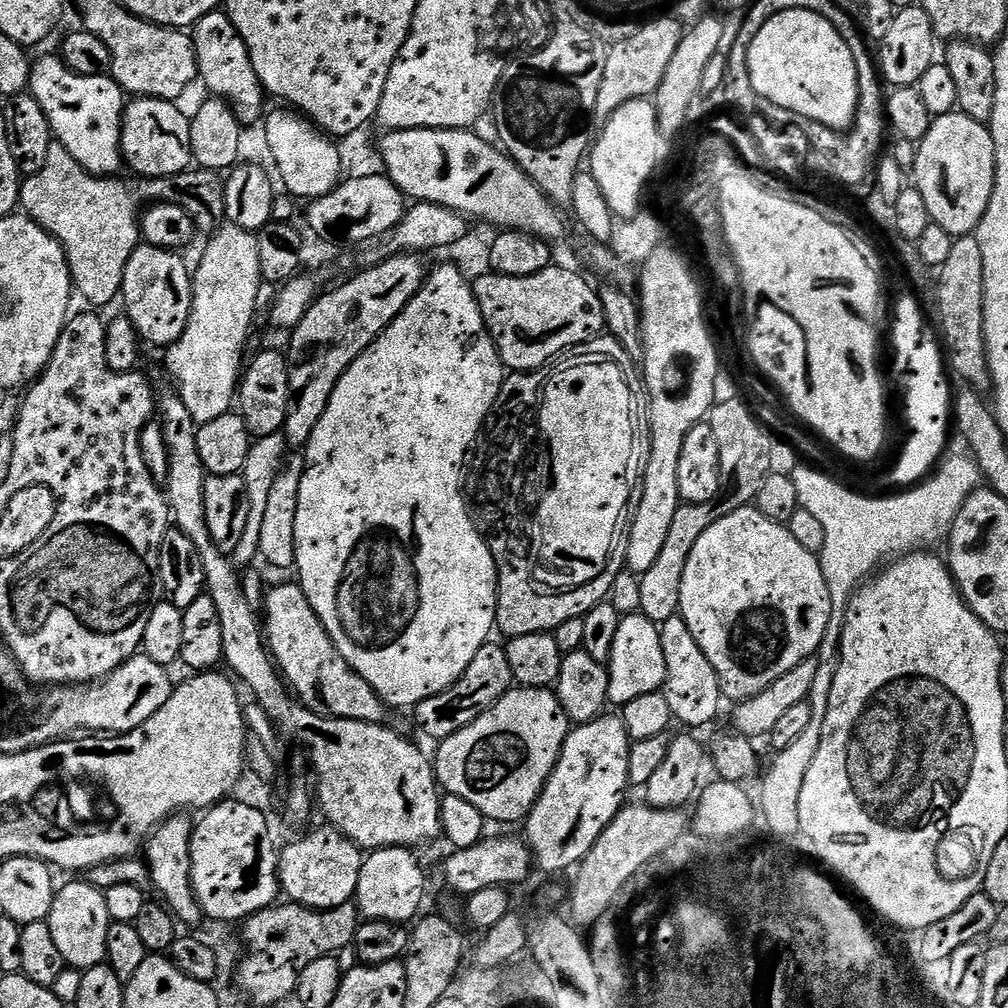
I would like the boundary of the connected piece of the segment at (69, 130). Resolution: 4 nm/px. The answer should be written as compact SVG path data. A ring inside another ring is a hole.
M59 55L44 56L32 64L28 79L30 94L42 106L58 143L90 174L115 177L122 168L120 135L126 107L126 93L111 75L83 76L71 72Z

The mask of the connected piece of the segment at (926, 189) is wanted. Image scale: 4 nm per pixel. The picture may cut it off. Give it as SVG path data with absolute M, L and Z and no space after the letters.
M957 110L945 116L935 117L926 138L919 140L917 148L920 149L916 152L914 187L922 194L926 210L930 210L932 223L942 226L942 230L946 230L954 238L973 235L982 222L986 206L990 206L990 198L994 194L996 151L991 127L988 124L979 124L965 112Z

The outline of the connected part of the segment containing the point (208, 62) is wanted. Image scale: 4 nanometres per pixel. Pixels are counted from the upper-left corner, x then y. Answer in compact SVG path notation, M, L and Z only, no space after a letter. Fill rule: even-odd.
M217 10L206 14L206 18L202 18L191 29L190 35L196 51L199 83L201 85L204 83L212 91L209 93L213 97L227 100L232 105L236 117L240 119L241 125L248 126L256 119L259 121L265 111L266 93L250 62L250 50L246 50L246 42L242 42L242 34L234 30L234 22L230 22L227 11Z

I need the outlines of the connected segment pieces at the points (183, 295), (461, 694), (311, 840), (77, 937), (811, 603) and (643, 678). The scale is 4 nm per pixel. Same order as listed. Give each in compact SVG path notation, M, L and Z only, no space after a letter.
M147 242L134 250L126 266L122 289L123 311L132 319L132 325L141 341L167 346L173 344L186 330L186 322L192 309L192 277L190 268L184 265L183 255L167 248L159 248Z
M486 643L482 650L478 650L478 654L474 654L470 666L466 666L464 673L451 686L416 705L416 724L433 742L450 738L458 730L470 726L474 718L493 708L510 691L513 684L507 647L503 643Z
M331 826L323 827L285 848L283 845L278 852L283 895L303 908L323 910L349 903L358 890L358 874L362 874L365 853L360 845Z
M85 882L68 884L64 889L61 887L55 893L52 909L47 916L47 922L50 926L50 934L54 934L54 943L58 945L58 951L62 954L62 958L67 967L83 970L105 963L105 956L107 954L107 930L110 921L103 891Z
M755 506L739 508L718 518L718 522L714 522L714 526L710 526L706 530L706 534L702 534L702 538L698 538L698 542L694 542L694 550L690 550L690 559L686 562L686 574L682 574L682 594L680 595L678 615L684 619L686 626L690 626L690 634L694 634L694 642L698 642L698 646L702 646L702 654L706 654L706 658L710 658L710 666L714 666L720 679L721 693L727 699L729 696L733 702L749 700L762 694L762 690L766 690L774 682L778 682L778 678L782 678L787 671L794 669L804 660L813 659L820 651L820 643L826 634L826 626L830 622L831 613L830 590L826 590L826 578L822 574L819 555L806 550L806 546L800 545L798 538L794 538L794 534L790 534L788 527L766 518L766 514L762 514Z
M642 614L625 615L618 626L618 635L614 637L612 658L606 665L608 669L608 699L614 705L623 706L634 702L634 698L642 698L642 694L650 694L663 689L666 682L666 657L662 654L662 638L658 625Z

